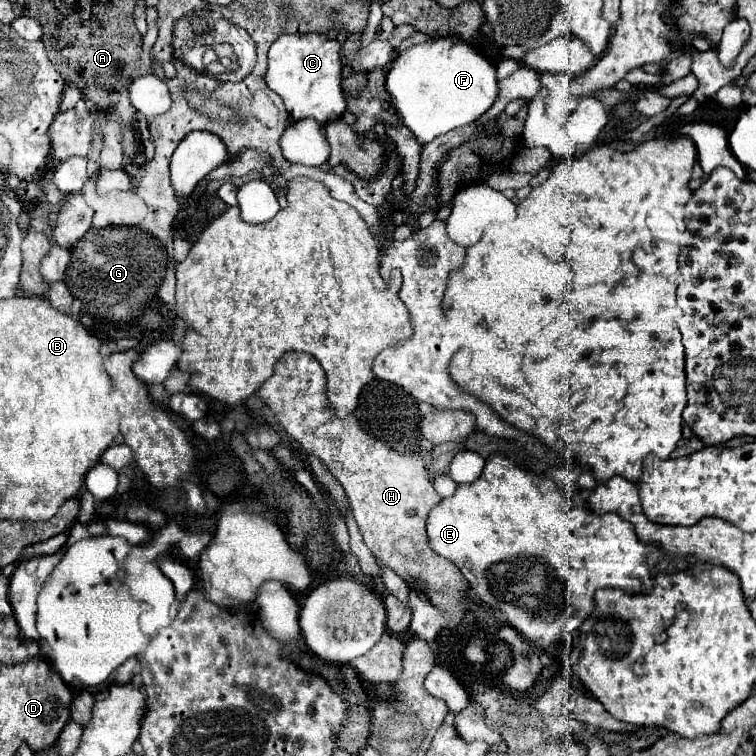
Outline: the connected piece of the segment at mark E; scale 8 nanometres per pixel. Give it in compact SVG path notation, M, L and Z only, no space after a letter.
M493 455L491 459L487 459L487 463L483 467L483 473L481 473L481 477L477 481L465 483L465 485L457 485L457 491L451 497L443 499L431 511L431 515L427 519L427 537L429 537L429 547L439 557L449 559L451 563L455 563L461 569L463 577L469 581L471 589L479 595L479 599L483 603L491 605L493 609L501 611L505 615L505 621L521 633L521 637L523 637L523 641L527 645L535 645L537 651L547 649L561 635L565 635L569 631L575 631L585 621L585 617L589 617L589 613L593 613L593 599L595 599L595 591L597 589L601 589L601 587L619 587L625 593L633 593L633 595L637 595L637 593L651 593L651 589L653 589L653 577L651 577L647 561L645 561L645 547L639 541L639 537L633 533L633 525L629 525L629 521L621 519L617 513L605 513L605 515L591 513L585 507L583 501L567 499L565 493L563 493L563 487L559 487L551 479L541 479L539 475L527 473L521 467L517 467L511 459L503 457L503 455Z

